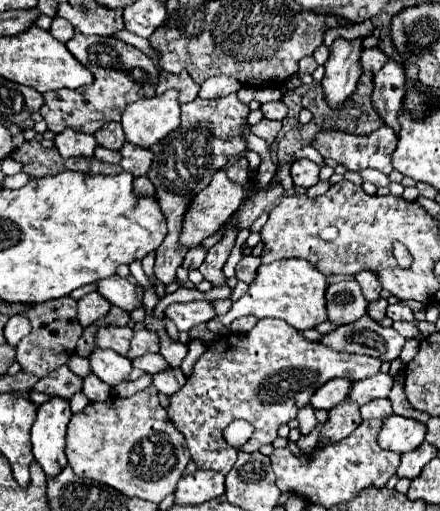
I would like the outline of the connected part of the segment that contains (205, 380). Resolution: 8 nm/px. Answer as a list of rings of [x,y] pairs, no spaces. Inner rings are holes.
[[[262,318],[262,320],[258,320],[258,324],[250,332],[246,332],[246,334],[230,332],[224,336],[218,336],[206,348],[206,352],[194,364],[192,376],[186,380],[186,386],[180,388],[174,396],[170,396],[168,418],[172,420],[176,430],[184,434],[190,456],[198,468],[228,474],[236,462],[238,450],[232,448],[224,440],[222,432],[232,420],[242,418],[242,420],[248,420],[256,428],[252,438],[242,448],[244,452],[256,452],[260,446],[272,444],[276,440],[278,428],[282,424],[288,424],[290,420],[294,420],[298,410],[310,404],[310,396],[324,382],[328,382],[332,378],[346,378],[350,382],[358,382],[368,376],[378,374],[380,364],[382,362],[372,356],[336,352],[336,350],[322,346],[320,342],[310,342],[298,330],[294,330],[292,326],[288,326],[286,322],[282,322],[278,318]]]

